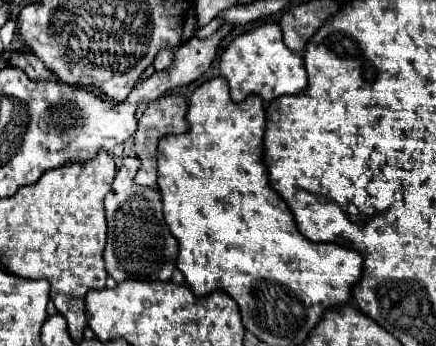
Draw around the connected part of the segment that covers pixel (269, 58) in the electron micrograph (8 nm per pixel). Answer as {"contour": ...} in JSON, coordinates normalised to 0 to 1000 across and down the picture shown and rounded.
{"contour":[[[631,66],[594,72],[525,124],[502,171],[507,217],[521,228],[534,292],[562,292],[571,275],[594,275],[622,298],[644,275],[681,275],[704,251],[704,211],[695,165],[672,153],[649,124],[649,90]]]}

